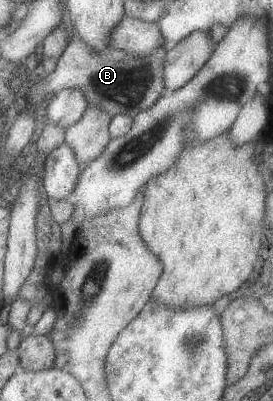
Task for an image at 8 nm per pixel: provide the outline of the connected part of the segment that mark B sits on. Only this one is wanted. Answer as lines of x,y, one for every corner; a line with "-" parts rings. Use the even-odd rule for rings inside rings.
73,26
71,40
67,44
65,52
61,54
61,58
57,60
57,68
45,80
34,80
32,82
34,92
32,96
27,98
27,103
35,104
35,107
37,107
39,104
45,102
42,97
43,95
55,94
55,92
59,92
62,89
79,88
85,94
89,106
99,106
101,110
105,110
112,118
119,114
127,114
127,116
135,117
139,112
153,106
162,95
165,95
163,62
165,62
165,54
168,52
169,47
170,45
165,42
155,52
151,52
147,56
135,56
135,54
129,54
113,47
103,48
103,50
96,53
95,48
87,48
87,44
83,44
83,40
79,40
79,34
75,32

